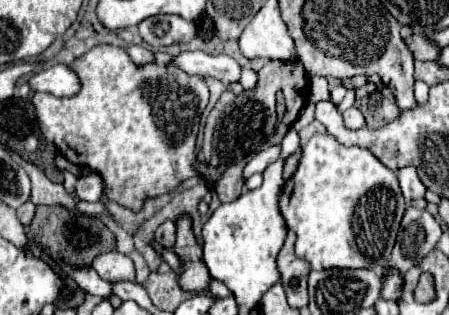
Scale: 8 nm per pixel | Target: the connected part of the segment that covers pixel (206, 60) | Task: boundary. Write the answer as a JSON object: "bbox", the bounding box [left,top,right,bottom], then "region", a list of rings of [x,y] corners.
{"bbox":[168,51,240,85],"region":[[[184,51],[172,57],[168,65],[178,67],[188,75],[200,75],[204,79],[206,77],[220,79],[224,85],[238,81],[240,77],[240,65],[230,55],[208,55],[204,51]]]}

